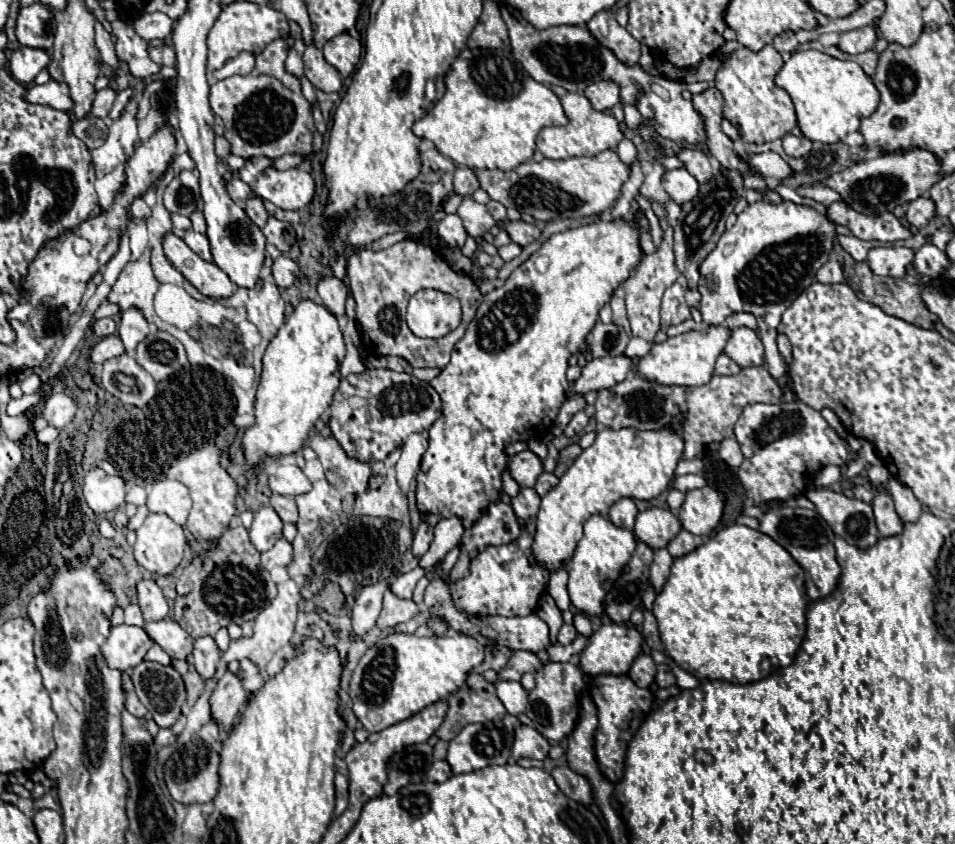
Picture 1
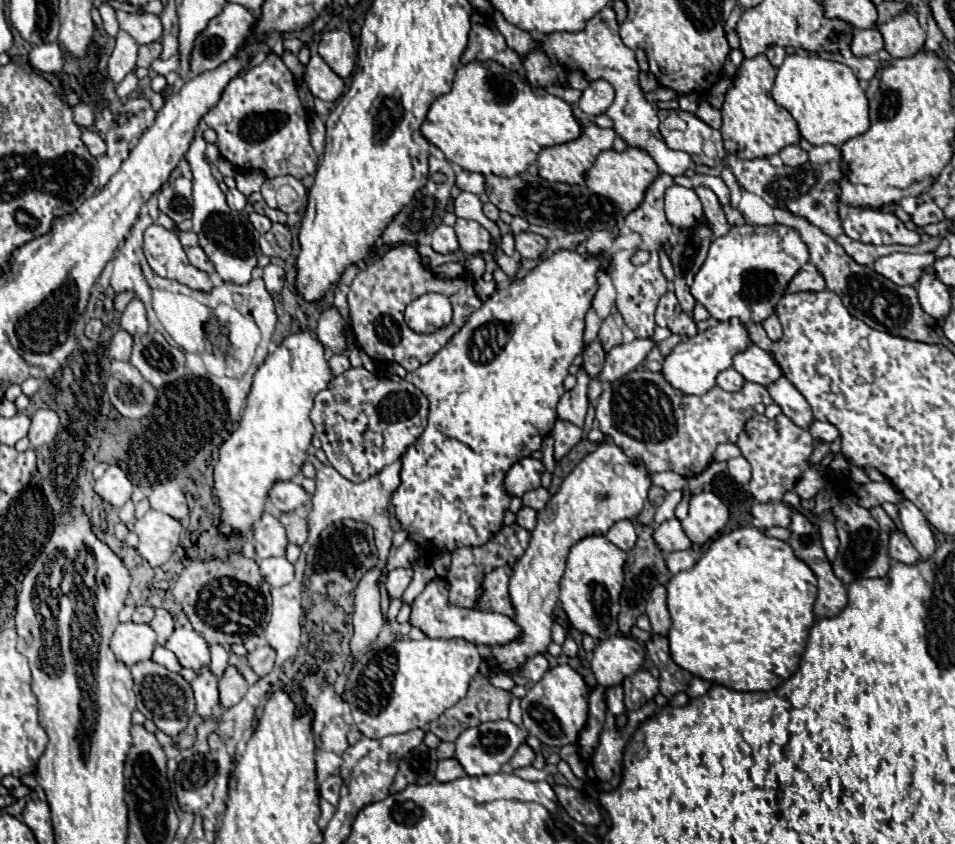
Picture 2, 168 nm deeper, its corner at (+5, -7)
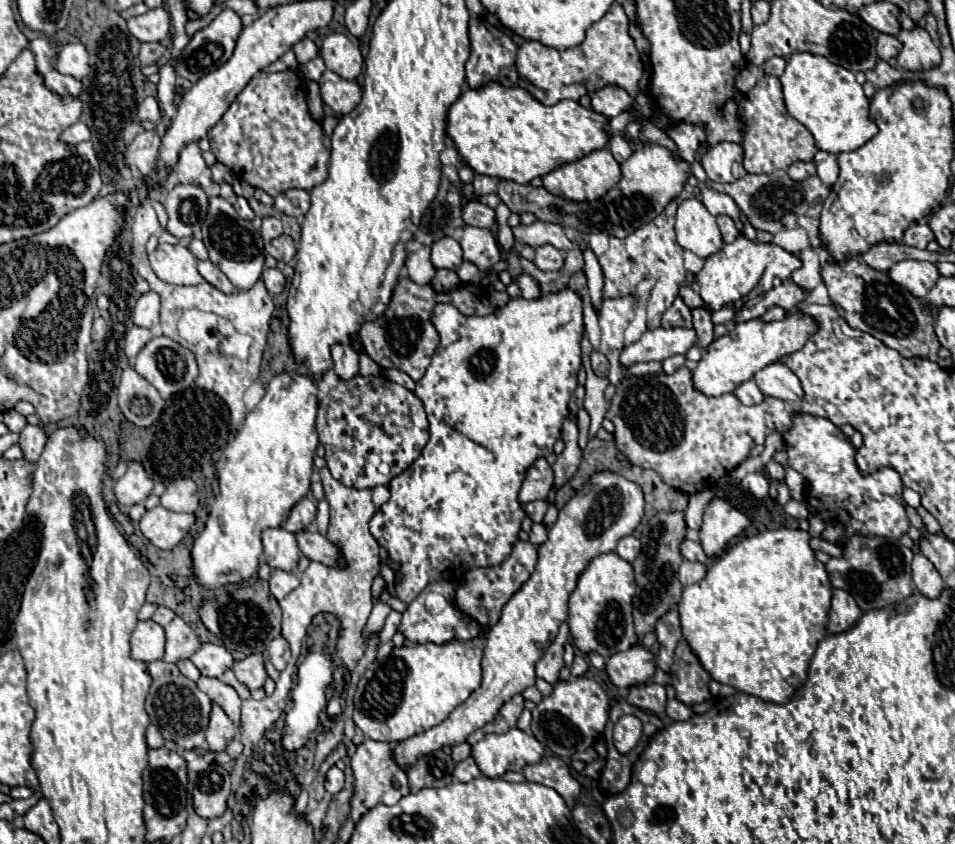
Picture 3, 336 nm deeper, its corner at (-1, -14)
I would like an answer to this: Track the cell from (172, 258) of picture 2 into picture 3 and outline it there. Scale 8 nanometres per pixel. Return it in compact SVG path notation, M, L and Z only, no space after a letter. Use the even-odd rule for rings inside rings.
M159 243L149 261L159 279L173 285L197 285L203 283L203 277L197 271L197 259L183 245Z

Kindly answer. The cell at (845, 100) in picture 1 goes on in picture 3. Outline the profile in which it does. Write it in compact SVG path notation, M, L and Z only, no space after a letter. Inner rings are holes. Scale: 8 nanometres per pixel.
M807 51L793 53L787 61L785 73L781 75L781 85L787 111L811 131L821 151L835 155L855 151L877 135L877 125L869 119L869 99L865 97L863 87L851 71L831 63L829 59Z

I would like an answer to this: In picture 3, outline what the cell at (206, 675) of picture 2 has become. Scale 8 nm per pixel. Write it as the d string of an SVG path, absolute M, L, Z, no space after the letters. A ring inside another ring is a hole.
M213 705L211 721L207 729L209 751L225 751L225 747L235 735L237 735L237 727L233 725L233 721L225 715L225 711L219 705Z

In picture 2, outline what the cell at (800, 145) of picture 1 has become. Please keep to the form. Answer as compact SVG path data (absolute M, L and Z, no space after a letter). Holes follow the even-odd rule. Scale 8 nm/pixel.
M791 144L791 146L785 146L781 152L779 152L781 160L785 166L799 166L799 164L805 164L807 162L807 152L801 150L799 146Z

